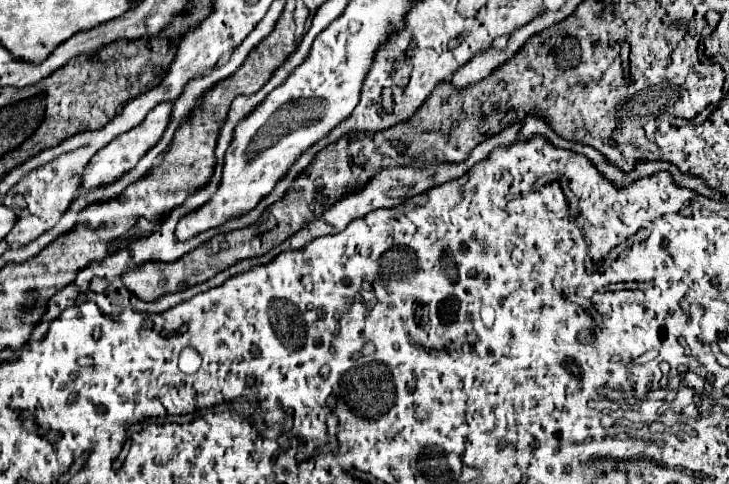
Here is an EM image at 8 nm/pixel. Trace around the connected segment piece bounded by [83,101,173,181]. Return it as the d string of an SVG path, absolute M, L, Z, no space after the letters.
M171 101L159 103L153 111L149 111L149 115L145 117L145 121L139 127L119 135L109 145L99 149L99 153L95 153L89 161L89 171L83 171L83 175L89 175L89 179L115 179L117 181L121 175L125 175L129 169L133 169L137 165L137 159L141 159L151 147L157 145L157 141L161 139L163 131L167 129L167 125L171 121L171 113L173 113Z

